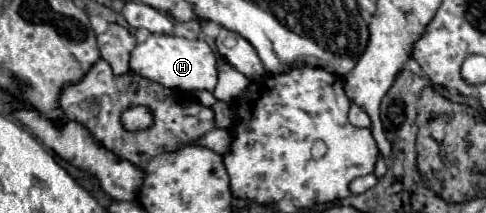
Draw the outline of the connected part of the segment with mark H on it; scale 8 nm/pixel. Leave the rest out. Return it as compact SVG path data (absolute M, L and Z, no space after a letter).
M172 34L150 36L146 42L138 44L130 56L130 70L148 80L164 84L166 88L176 88L184 92L194 90L212 92L218 82L216 56L210 50L210 46L204 40L186 40Z

